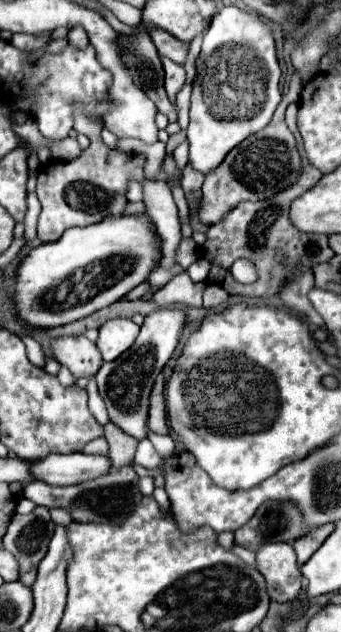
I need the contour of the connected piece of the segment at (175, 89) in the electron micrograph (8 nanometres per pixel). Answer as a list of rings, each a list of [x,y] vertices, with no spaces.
[[[163,58],[163,66],[165,66],[165,90],[169,100],[175,102],[175,96],[185,84],[185,68],[175,62],[169,62],[167,58]]]

